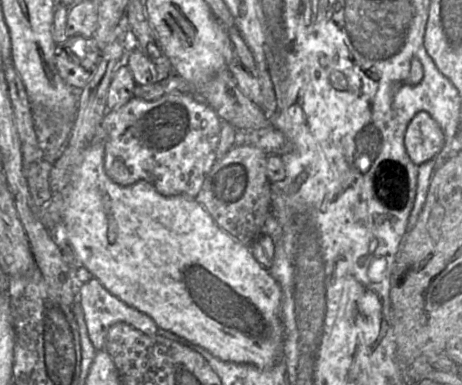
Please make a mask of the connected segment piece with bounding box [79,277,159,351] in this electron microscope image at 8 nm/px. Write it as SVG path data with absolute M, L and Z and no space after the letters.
M96 278L83 284L79 295L89 338L97 351L105 349L108 331L116 323L127 323L148 336L158 335L152 318L115 297Z

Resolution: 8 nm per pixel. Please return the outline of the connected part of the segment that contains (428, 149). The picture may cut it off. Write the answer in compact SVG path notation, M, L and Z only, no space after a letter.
M421 111L409 122L405 132L404 144L412 162L420 165L442 150L445 136L431 115Z

